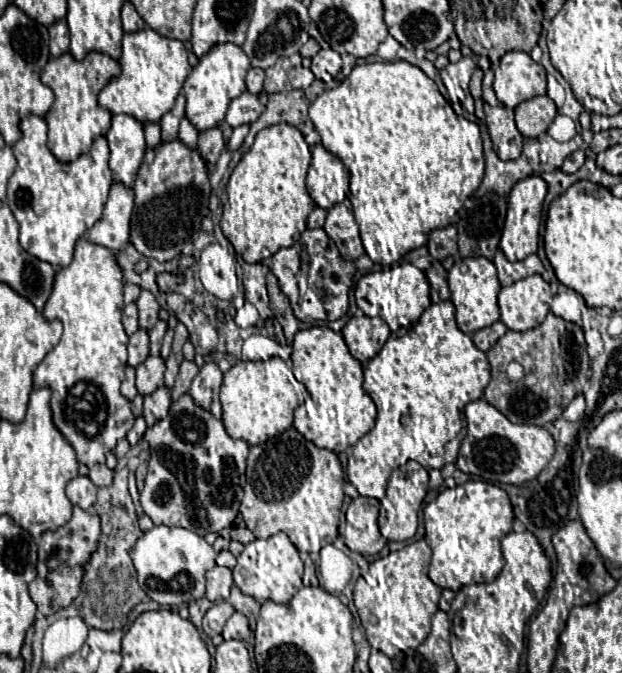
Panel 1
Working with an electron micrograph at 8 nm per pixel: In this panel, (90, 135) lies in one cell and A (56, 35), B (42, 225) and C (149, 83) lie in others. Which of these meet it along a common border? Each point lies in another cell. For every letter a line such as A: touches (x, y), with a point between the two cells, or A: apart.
A: touches (60, 55)
B: touches (54, 154)
C: touches (104, 87)

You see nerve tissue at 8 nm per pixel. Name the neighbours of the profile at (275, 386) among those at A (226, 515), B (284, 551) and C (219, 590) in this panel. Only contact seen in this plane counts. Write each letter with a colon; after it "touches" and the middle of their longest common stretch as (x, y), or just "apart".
A: touches (231, 436)
B: apart
C: apart

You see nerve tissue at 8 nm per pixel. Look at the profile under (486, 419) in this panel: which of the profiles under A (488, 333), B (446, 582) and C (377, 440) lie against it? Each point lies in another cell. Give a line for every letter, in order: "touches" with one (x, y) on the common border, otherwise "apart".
A: apart
B: touches (488, 482)
C: touches (466, 424)

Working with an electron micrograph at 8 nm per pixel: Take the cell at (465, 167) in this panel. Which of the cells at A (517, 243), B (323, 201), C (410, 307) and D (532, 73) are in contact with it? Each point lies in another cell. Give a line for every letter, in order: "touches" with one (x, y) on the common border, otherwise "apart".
A: touches (519, 180)
B: touches (342, 164)
C: touches (393, 262)
D: apart

